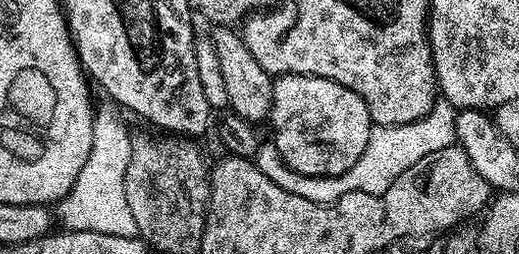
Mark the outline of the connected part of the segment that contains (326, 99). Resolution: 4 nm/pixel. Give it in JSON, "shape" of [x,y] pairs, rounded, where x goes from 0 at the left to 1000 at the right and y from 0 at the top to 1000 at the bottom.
{"shape":[[[549,287],[532,299],[526,319],[526,406],[518,492],[530,504],[526,563],[538,583],[541,626],[565,673],[580,673],[580,689],[605,697],[640,697],[657,689],[696,626],[696,594],[703,594],[703,563],[711,563],[711,531],[719,480],[711,453],[711,421],[672,343],[624,303],[597,303],[595,295],[565,295]]]}

